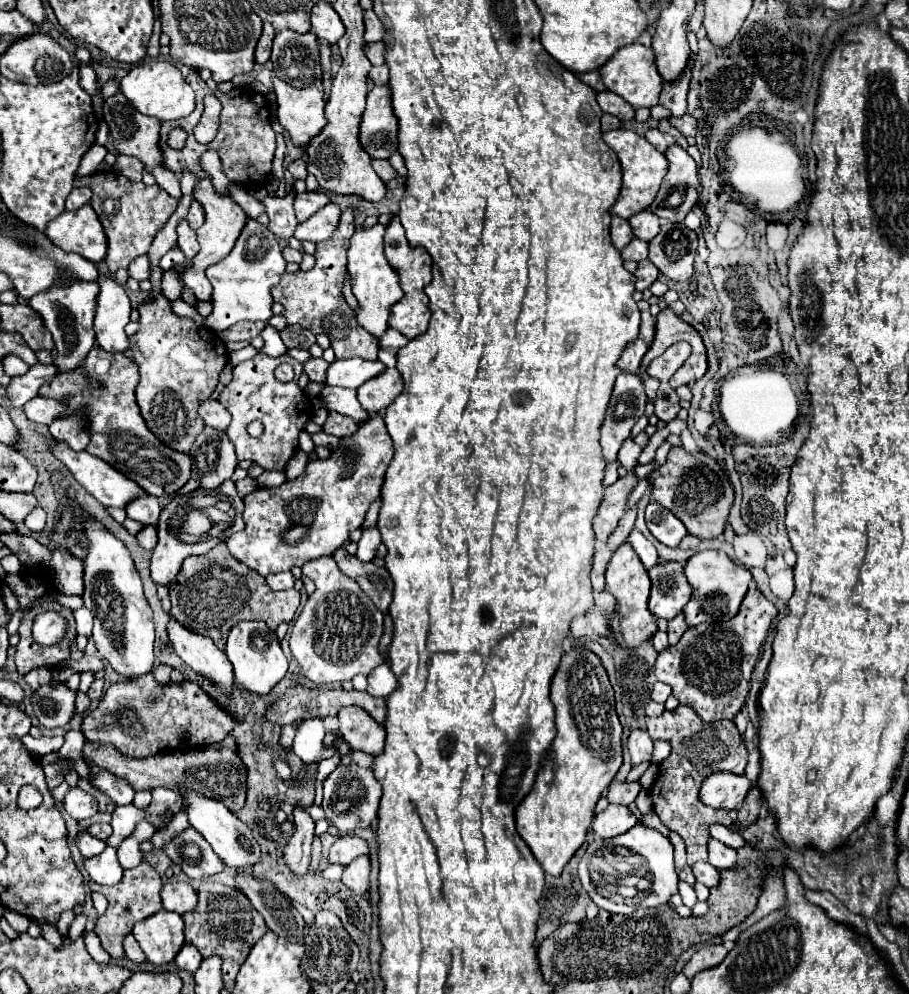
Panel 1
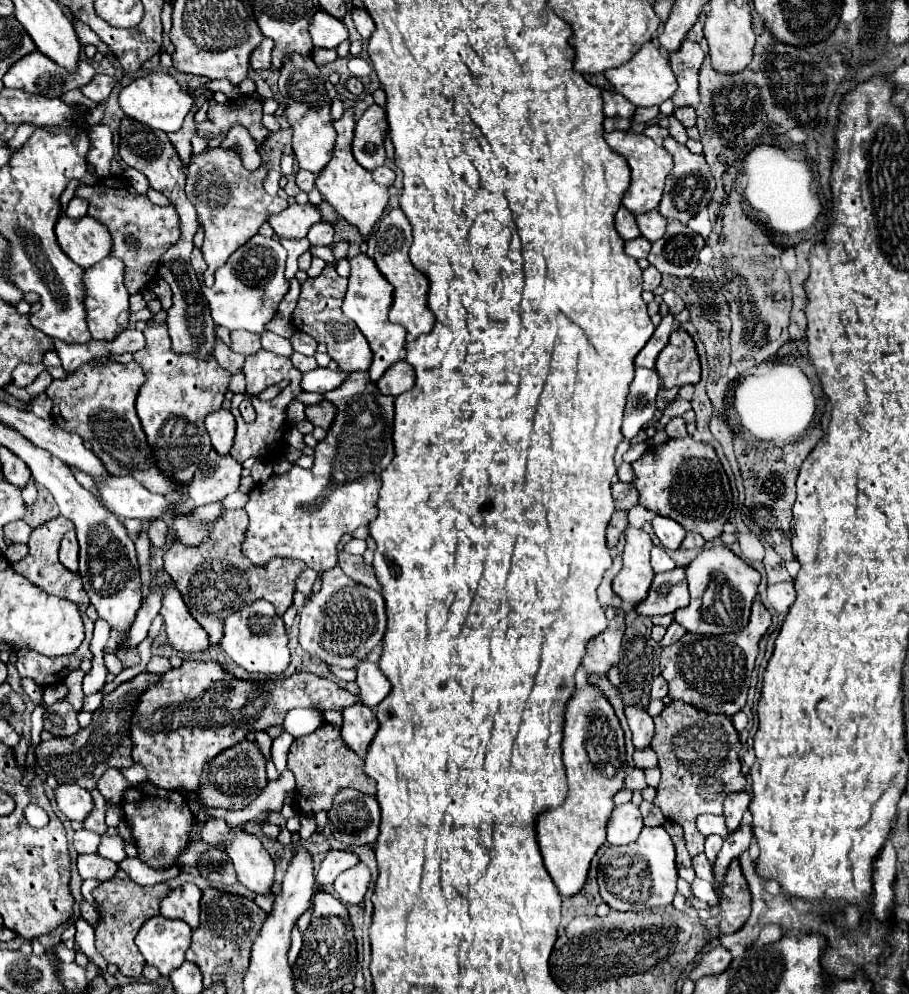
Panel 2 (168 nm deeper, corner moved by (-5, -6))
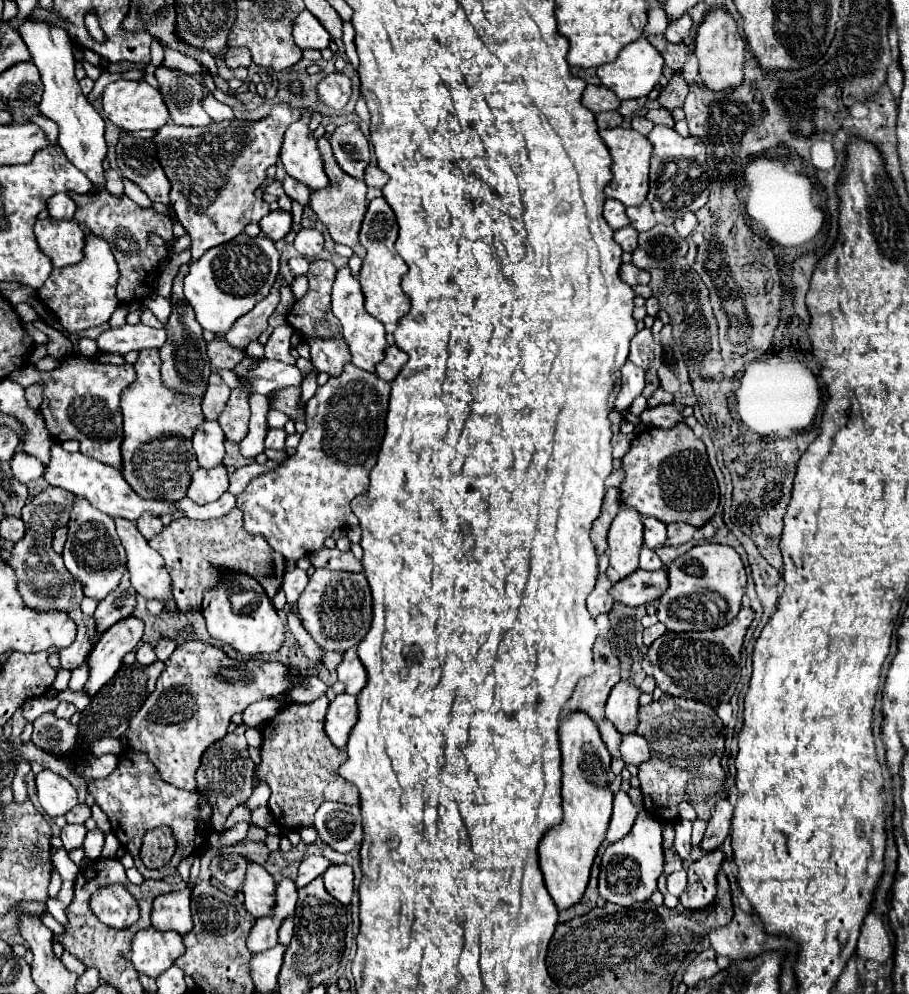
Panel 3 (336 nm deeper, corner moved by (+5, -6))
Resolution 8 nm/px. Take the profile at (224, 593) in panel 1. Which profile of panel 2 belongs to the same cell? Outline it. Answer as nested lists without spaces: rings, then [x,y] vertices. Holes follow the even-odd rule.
[[[243,509],[225,511],[225,515],[215,523],[215,529],[205,545],[181,547],[181,543],[173,543],[163,557],[167,575],[171,575],[189,613],[207,631],[213,645],[219,645],[223,639],[225,617],[237,613],[245,605],[251,605],[251,601],[271,601],[277,615],[283,617],[283,613],[291,607],[295,579],[303,571],[303,563],[287,563],[285,559],[273,559],[267,567],[247,563],[247,557],[241,555],[245,531],[247,513]]]

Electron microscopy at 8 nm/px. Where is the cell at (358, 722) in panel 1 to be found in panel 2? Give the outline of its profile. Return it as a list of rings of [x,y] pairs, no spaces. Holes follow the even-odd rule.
[[[357,703],[355,707],[347,707],[343,711],[343,725],[341,725],[341,735],[345,743],[359,755],[365,757],[371,741],[375,739],[379,731],[379,721],[375,719],[375,713],[363,705]]]

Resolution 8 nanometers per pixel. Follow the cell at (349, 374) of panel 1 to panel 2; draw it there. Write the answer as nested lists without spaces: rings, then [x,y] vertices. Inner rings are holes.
[[[315,369],[309,373],[303,373],[303,391],[315,391],[315,393],[327,393],[337,387],[341,387],[349,379],[349,373],[337,369]]]

